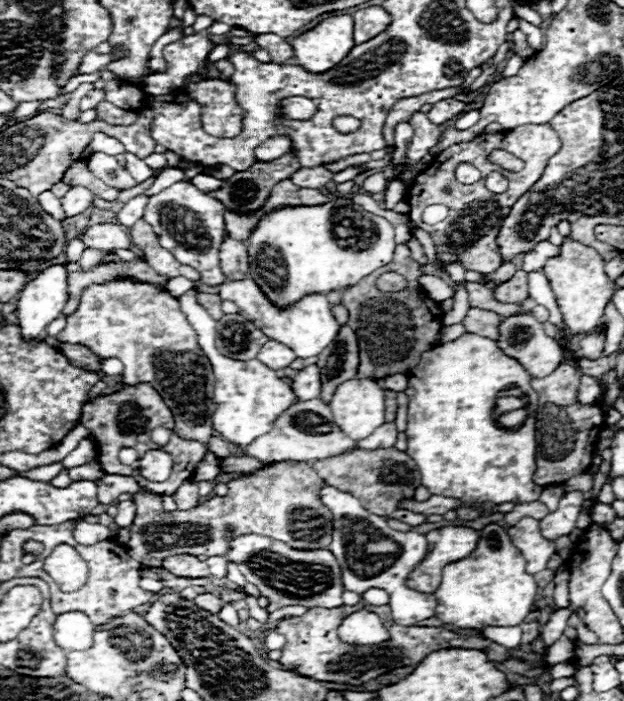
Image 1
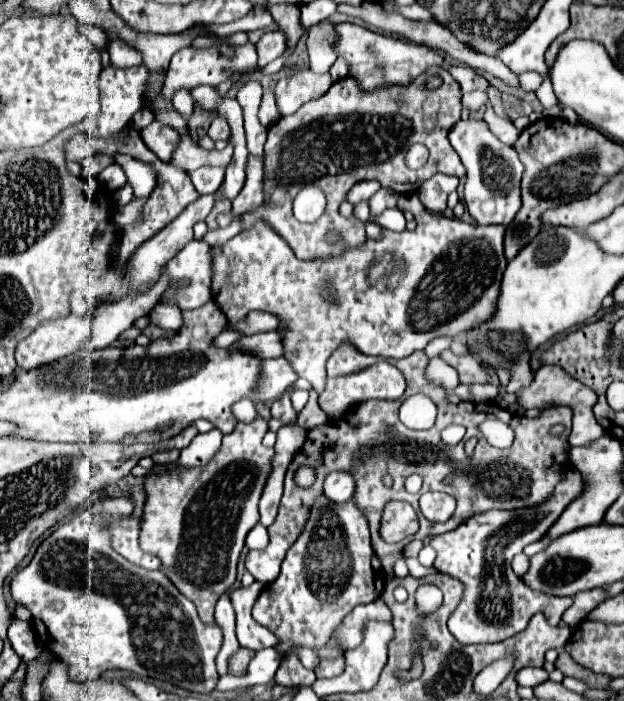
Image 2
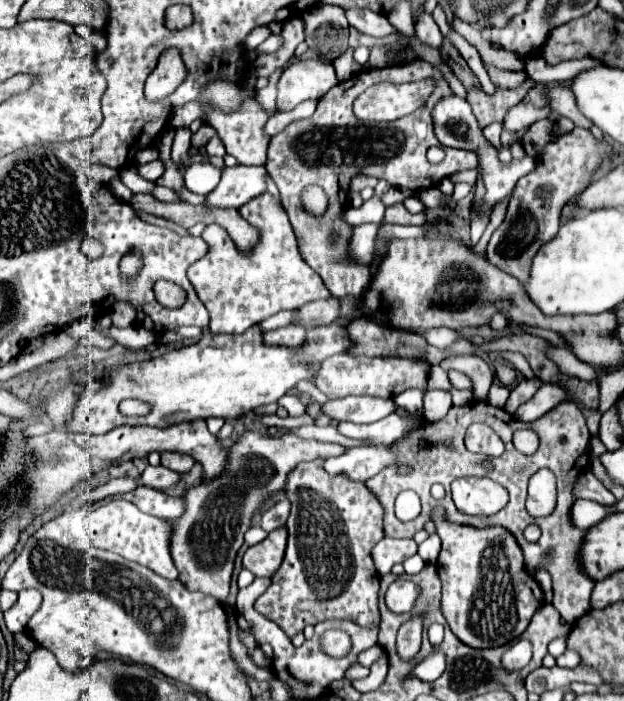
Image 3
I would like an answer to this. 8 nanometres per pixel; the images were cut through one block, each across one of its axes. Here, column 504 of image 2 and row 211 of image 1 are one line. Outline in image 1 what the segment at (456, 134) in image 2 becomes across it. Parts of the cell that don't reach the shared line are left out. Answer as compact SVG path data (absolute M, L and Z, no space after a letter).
M176 182L160 194L150 196L150 202L144 210L144 220L154 226L160 244L170 250L178 262L188 264L200 272L200 282L206 286L220 286L226 282L218 260L220 244L226 238L224 206L216 198L196 190L188 182Z

